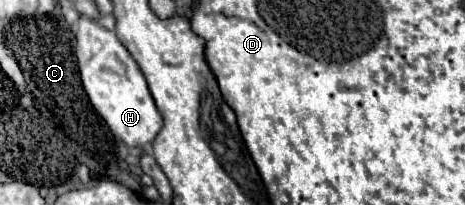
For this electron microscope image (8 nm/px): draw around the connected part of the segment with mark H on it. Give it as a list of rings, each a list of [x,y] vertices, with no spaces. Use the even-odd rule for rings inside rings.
[[[80,16],[76,30],[76,58],[80,68],[82,86],[94,106],[94,110],[104,118],[110,132],[128,146],[150,144],[162,128],[162,116],[150,96],[148,84],[114,32],[108,32],[100,24],[86,16]]]

